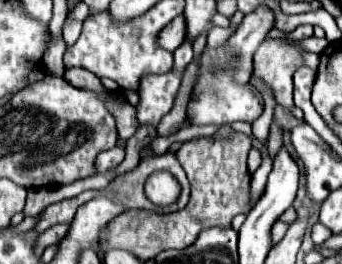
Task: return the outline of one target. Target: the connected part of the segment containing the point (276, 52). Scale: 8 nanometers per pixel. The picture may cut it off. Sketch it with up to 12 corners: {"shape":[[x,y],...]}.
{"shape":[[266,38],[254,54],[252,78],[292,110],[292,74],[302,50]]}

